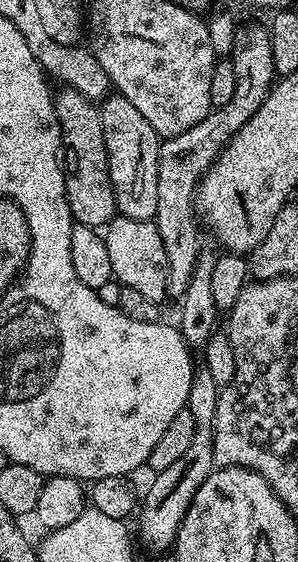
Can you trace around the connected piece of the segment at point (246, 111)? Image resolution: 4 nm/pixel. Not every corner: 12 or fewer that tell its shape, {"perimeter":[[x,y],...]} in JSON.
{"perimeter":[[244,24],[230,102],[160,145],[154,222],[168,296],[202,247],[196,189],[277,79],[270,34]]}

